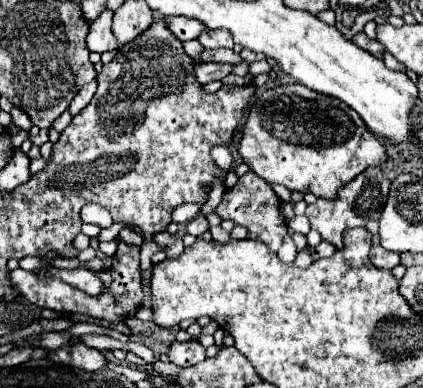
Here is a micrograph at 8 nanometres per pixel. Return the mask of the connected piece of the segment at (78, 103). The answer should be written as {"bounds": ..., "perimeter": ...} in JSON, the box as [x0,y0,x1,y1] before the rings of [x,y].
{"bounds":[68,80,96,116],"perimeter":[[[96,80],[94,82],[90,82],[90,84],[86,84],[80,92],[78,92],[78,96],[70,102],[70,108],[68,108],[68,112],[72,114],[72,116],[76,116],[90,100],[92,100],[92,96],[94,96],[94,92],[96,92]]]}

